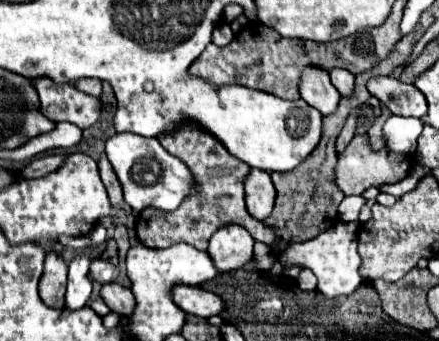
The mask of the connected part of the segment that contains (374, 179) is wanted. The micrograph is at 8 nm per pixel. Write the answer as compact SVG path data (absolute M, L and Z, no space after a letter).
M355 135L347 149L339 155L339 163L335 167L337 185L345 195L361 195L369 187L379 187L385 183L397 183L409 175L415 165L415 157L409 153L395 153L383 147L381 151L373 151L369 145L369 135Z

